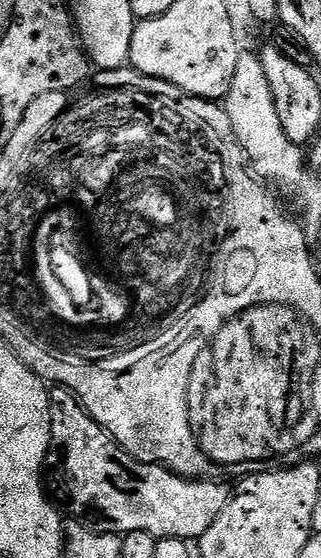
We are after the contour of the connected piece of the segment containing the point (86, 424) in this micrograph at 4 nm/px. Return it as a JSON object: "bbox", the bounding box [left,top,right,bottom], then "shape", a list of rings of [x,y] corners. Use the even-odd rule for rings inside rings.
{"bbox":[49,386,233,541],"shape":[[[52,386],[50,392],[51,404],[49,405],[49,421],[51,422],[51,446],[54,454],[59,454],[59,467],[63,470],[63,483],[67,486],[68,493],[71,494],[71,511],[75,514],[72,516],[85,521],[87,526],[94,527],[97,531],[108,531],[114,535],[125,536],[134,531],[140,531],[141,533],[149,533],[158,540],[185,539],[188,541],[198,541],[198,539],[207,532],[209,525],[213,525],[213,521],[217,521],[217,517],[221,517],[221,513],[227,507],[227,502],[231,500],[233,494],[232,488],[227,488],[223,483],[210,483],[207,479],[183,479],[187,477],[172,471],[169,467],[162,466],[158,463],[142,463],[141,461],[137,461],[128,451],[124,451],[103,428],[99,427],[97,421],[93,421],[93,417],[80,405],[74,395],[65,388],[57,386]]]}

